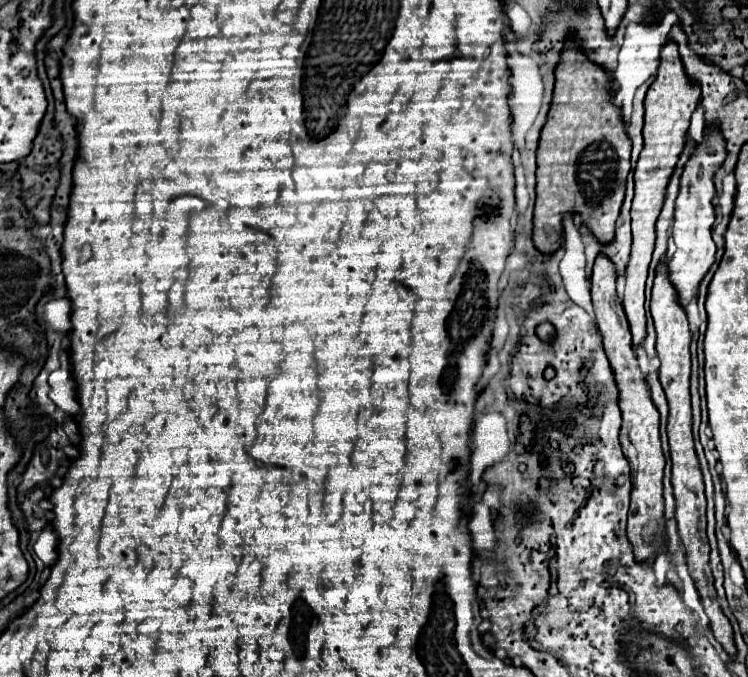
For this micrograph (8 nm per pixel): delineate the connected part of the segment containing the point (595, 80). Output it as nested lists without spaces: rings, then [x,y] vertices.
[[[569,40],[555,76],[553,104],[537,150],[539,166],[533,242],[541,254],[553,254],[563,246],[565,214],[581,214],[583,226],[599,240],[599,244],[611,244],[615,238],[615,222],[625,200],[627,176],[631,172],[631,142],[607,90],[607,72],[589,62],[575,42]]]

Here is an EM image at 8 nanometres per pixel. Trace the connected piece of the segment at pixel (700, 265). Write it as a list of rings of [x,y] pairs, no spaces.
[[[705,132],[703,142],[697,144],[695,154],[687,162],[683,176],[681,176],[681,190],[679,190],[679,198],[677,198],[677,206],[675,206],[675,224],[673,224],[673,242],[675,242],[677,250],[671,256],[667,268],[669,268],[671,282],[677,290],[677,300],[683,308],[687,308],[687,304],[693,298],[697,298],[699,286],[701,286],[705,274],[709,272],[711,264],[715,262],[717,246],[711,238],[711,226],[715,220],[715,210],[711,204],[711,200],[715,198],[713,176],[719,170],[725,156],[727,156],[725,140],[723,140],[721,132]]]

